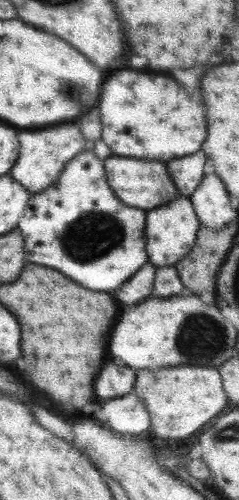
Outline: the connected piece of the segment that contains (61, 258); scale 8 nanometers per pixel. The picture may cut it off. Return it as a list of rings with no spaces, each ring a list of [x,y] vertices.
[[[83,150],[65,163],[49,187],[30,195],[16,228],[23,239],[25,260],[65,274],[81,288],[109,292],[147,263],[145,217],[146,211],[117,200],[107,184],[103,160]]]

